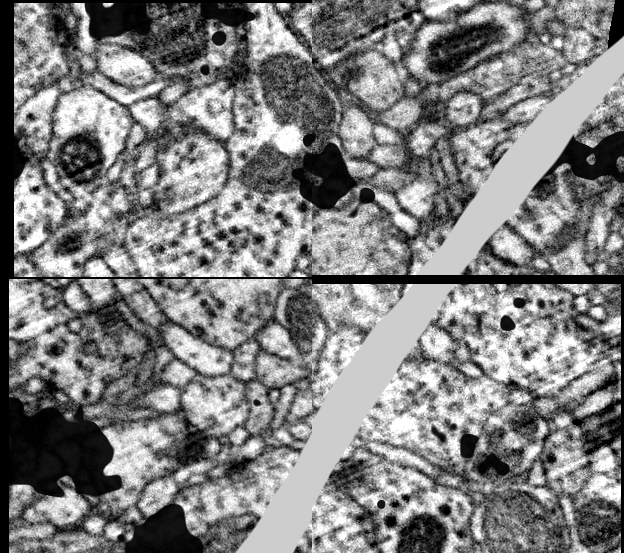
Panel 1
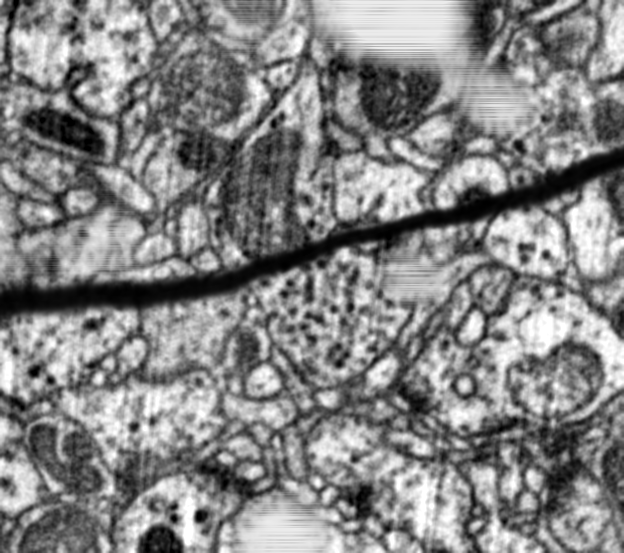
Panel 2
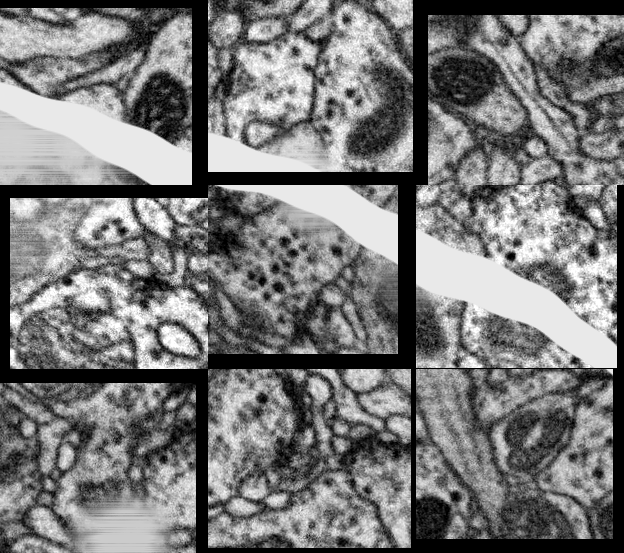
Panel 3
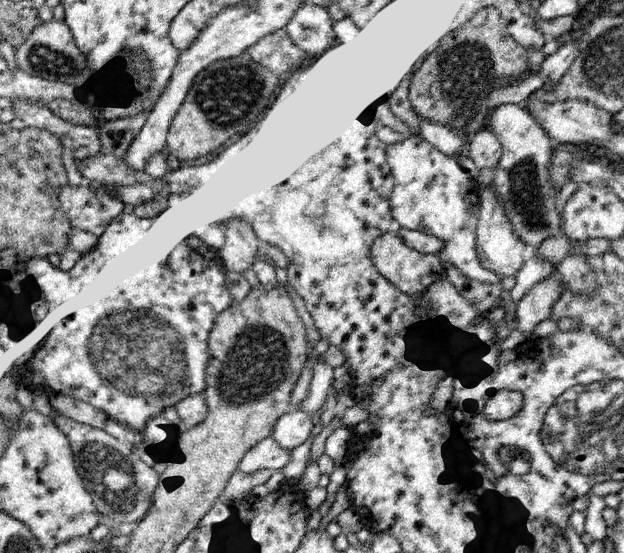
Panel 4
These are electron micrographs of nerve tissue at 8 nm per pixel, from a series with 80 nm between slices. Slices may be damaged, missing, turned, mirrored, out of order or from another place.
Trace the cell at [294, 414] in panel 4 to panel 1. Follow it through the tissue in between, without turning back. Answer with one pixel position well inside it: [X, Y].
[273, 339]

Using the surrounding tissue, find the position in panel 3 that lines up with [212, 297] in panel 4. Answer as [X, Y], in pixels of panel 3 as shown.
[478, 223]

